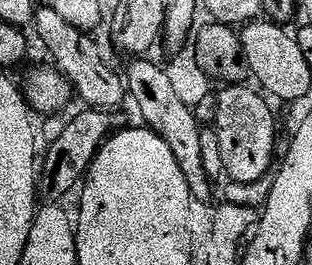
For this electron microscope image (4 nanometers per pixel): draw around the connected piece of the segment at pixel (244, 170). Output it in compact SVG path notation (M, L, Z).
M229 84L222 89L225 91L217 98L215 123L219 148L223 151L224 177L241 186L249 186L265 173L268 175L274 169L273 153L277 150L277 122L268 106L270 103L256 89L248 90L247 87L245 84Z

